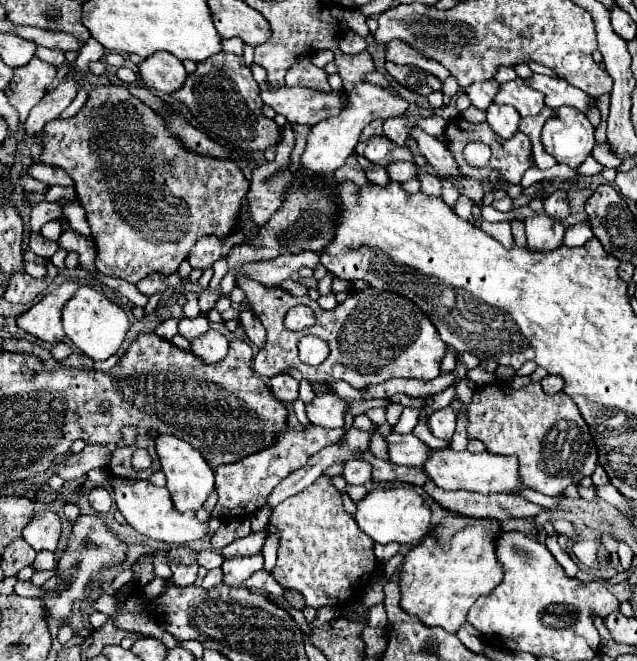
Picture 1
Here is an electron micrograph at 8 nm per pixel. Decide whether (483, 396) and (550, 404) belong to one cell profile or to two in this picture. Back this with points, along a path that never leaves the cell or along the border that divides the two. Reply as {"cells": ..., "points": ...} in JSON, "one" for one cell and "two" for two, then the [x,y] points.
{"cells":"one","points":[[528,422]]}

